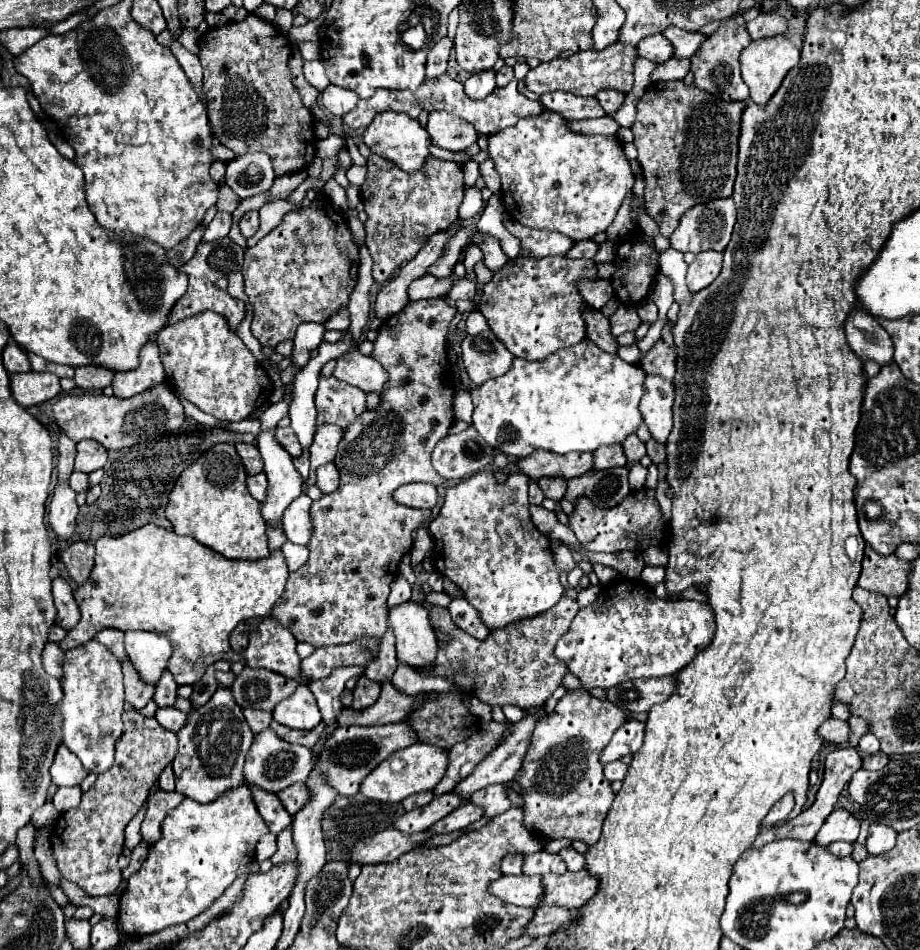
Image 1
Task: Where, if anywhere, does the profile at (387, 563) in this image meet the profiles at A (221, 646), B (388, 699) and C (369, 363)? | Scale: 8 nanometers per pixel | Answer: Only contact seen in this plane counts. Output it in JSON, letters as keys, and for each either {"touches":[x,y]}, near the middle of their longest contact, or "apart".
{"A":{"touches":[276,619]},"B":"apart","C":{"touches":[383,369]}}

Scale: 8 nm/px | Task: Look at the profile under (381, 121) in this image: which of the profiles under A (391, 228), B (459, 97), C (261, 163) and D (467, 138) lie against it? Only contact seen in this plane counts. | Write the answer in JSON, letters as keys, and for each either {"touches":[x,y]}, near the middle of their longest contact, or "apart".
{"A":{"touches":[398,165]},"B":{"touches":[389,110]},"C":"apart","D":{"touches":[428,134]}}

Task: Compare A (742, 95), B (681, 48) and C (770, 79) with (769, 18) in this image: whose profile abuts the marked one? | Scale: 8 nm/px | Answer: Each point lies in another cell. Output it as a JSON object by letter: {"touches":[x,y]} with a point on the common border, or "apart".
{"A":{"touches":[748,32]},"B":"apart","C":{"touches":[769,36]}}

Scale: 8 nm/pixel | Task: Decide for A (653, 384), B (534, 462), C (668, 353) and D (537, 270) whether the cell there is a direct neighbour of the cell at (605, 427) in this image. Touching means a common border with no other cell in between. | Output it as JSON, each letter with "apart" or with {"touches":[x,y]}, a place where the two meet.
{"A":{"touches":[640,399]},"B":{"touches":[555,452]},"C":{"touches":[642,369]},"D":{"touches":[550,353]}}

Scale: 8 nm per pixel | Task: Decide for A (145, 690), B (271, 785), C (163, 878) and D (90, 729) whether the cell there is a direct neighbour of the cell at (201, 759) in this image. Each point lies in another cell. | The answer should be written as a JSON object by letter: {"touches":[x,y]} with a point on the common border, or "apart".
{"A":"apart","B":{"touches":[244,759]},"C":{"touches":[214,799]},"D":"apart"}

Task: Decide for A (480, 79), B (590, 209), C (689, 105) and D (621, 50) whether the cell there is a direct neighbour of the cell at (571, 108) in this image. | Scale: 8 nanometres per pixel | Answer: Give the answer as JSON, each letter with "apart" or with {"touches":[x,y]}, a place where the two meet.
{"A":"apart","B":{"touches":[560,114]},"C":"apart","D":{"touches":[567,91]}}

